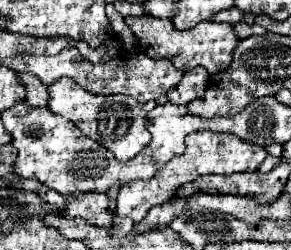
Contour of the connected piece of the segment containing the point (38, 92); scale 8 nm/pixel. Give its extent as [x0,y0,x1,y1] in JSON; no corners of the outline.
[18,74,48,106]

